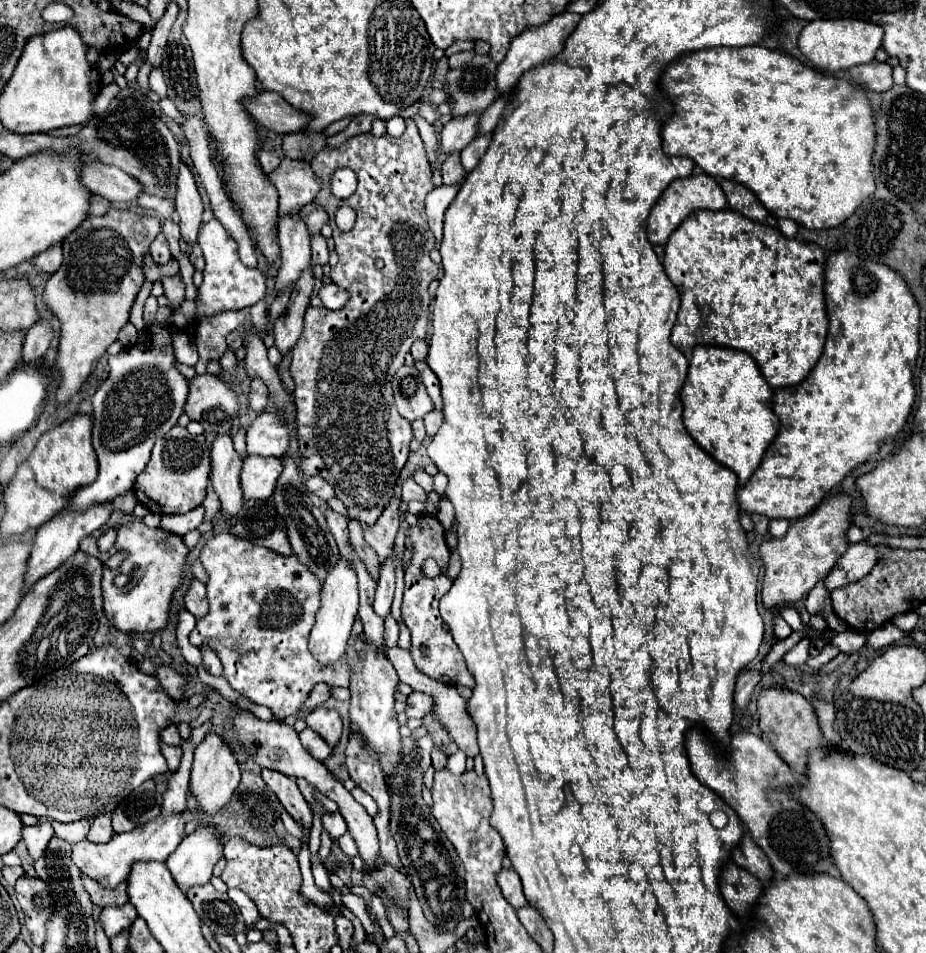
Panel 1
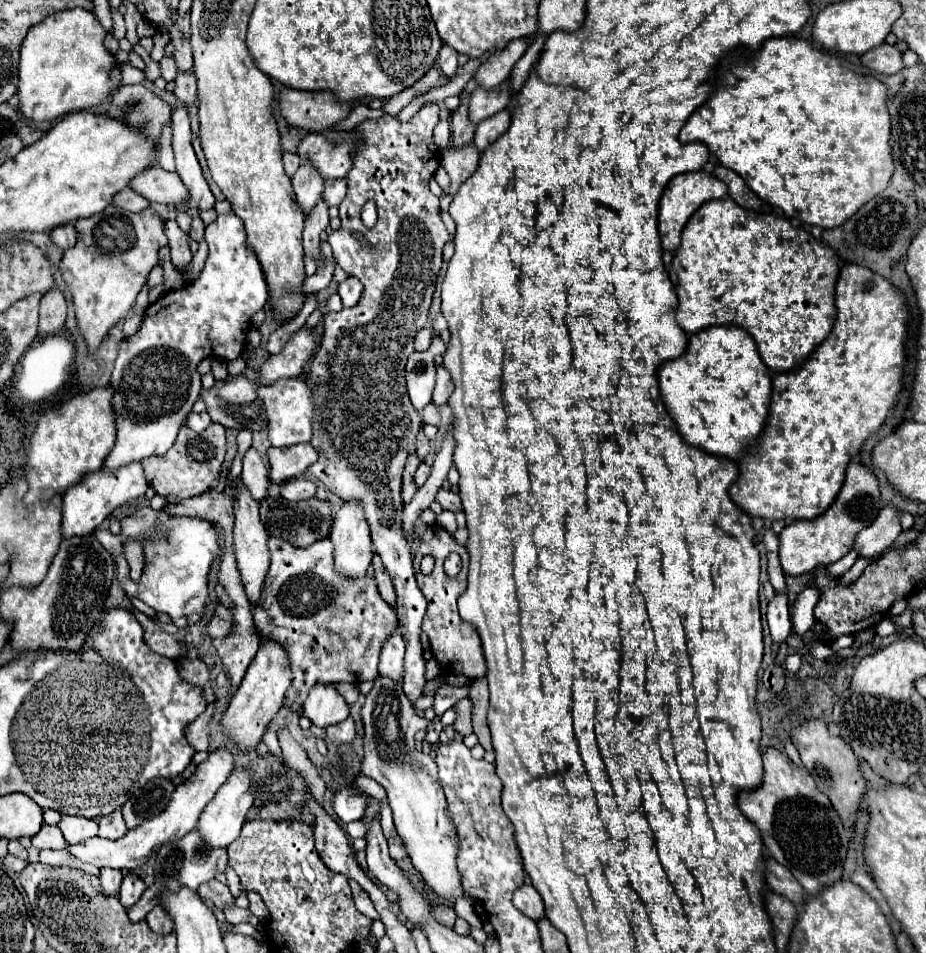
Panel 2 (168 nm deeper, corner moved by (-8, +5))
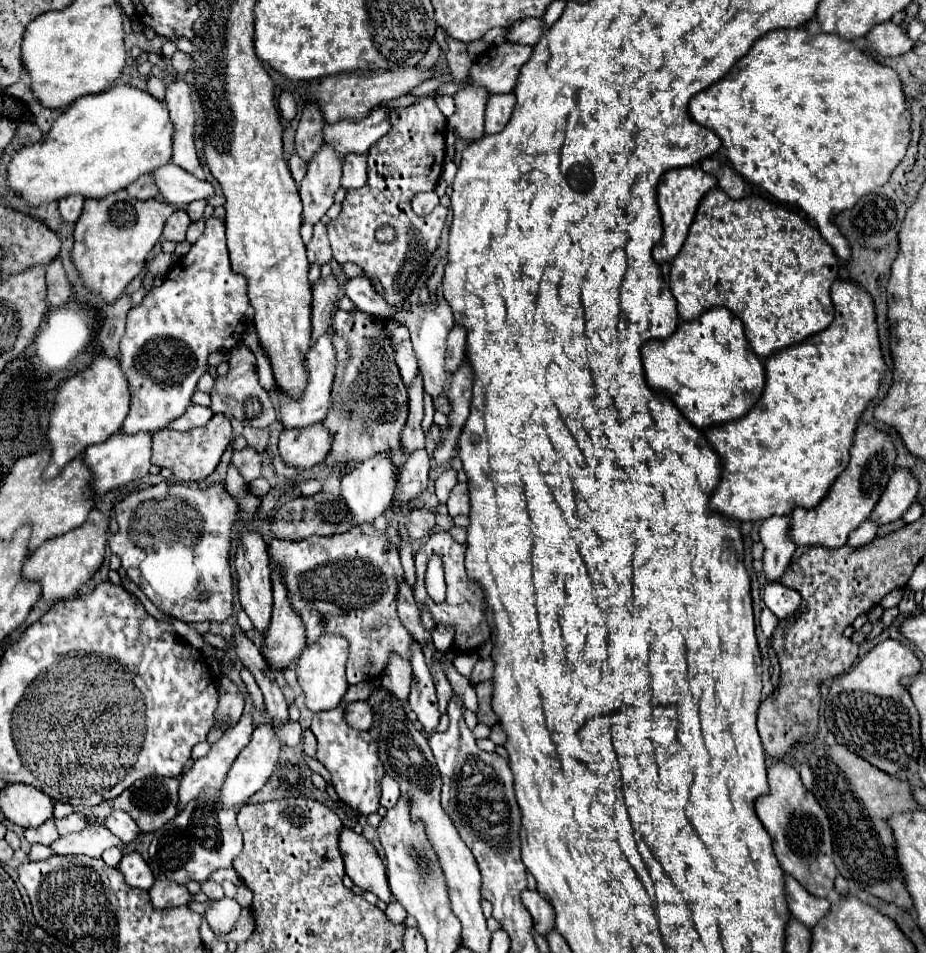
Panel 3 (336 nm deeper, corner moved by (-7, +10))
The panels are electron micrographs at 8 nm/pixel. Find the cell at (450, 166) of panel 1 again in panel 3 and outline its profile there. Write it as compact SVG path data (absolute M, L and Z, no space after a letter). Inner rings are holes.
M437 29L435 41L439 43L439 47L443 49L443 53L447 57L447 65L449 65L449 73L451 73L453 81L457 85L465 87L469 81L469 69L473 65L473 61L467 55L467 45L463 45L461 41L455 41L453 37L447 37L447 33L443 33L443 29Z

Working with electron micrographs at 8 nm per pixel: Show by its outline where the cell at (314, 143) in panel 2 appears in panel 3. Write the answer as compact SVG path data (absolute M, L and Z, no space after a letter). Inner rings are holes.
M375 107L361 121L339 121L323 127L323 143L331 145L339 159L349 153L367 153L367 149L377 143L389 131L387 109Z

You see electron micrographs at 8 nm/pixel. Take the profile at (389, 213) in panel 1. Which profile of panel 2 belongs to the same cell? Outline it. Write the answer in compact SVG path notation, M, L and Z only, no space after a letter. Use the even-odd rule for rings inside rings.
M426 104L422 106L408 122L400 122L396 116L382 116L378 120L366 120L358 126L358 134L360 134L360 150L354 154L354 166L352 170L348 172L348 194L344 198L344 202L340 204L340 230L332 230L328 234L328 244L332 246L332 254L334 254L334 260L338 262L338 266L342 266L346 272L350 272L352 276L356 276L362 284L364 284L364 294L358 302L358 306L354 308L344 308L342 312L328 312L324 316L324 336L322 336L322 342L310 362L310 372L308 372L308 378L310 382L316 386L314 388L314 406L316 406L316 416L314 416L314 436L310 440L310 444L318 450L320 458L308 468L310 474L314 478L318 478L330 492L338 494L344 502L348 502L350 498L358 498L362 500L362 506L364 506L364 514L366 514L366 520L368 520L368 526L370 526L370 532L372 532L372 542L374 542L374 552L382 558L388 574L392 576L392 582L394 582L394 588L396 588L396 594L398 594L398 620L400 620L400 632L402 632L402 638L406 642L406 660L404 660L404 668L406 668L406 674L404 674L404 680L402 680L402 686L404 686L404 694L408 696L410 702L418 700L422 694L424 694L424 688L426 688L426 660L422 656L422 642L420 642L420 624L422 624L422 618L424 618L424 612L426 612L426 598L424 594L420 592L418 584L416 584L416 578L414 578L414 566L412 566L412 552L410 552L410 546L408 546L408 540L404 536L404 530L402 530L402 510L404 510L404 502L402 502L402 472L404 472L404 464L406 464L406 458L412 450L416 450L416 434L420 430L420 414L414 410L410 398L408 398L408 392L406 392L406 380L404 380L404 366L406 366L406 360L408 356L414 352L414 336L420 328L424 328L426 320L428 320L428 310L430 310L430 302L432 302L432 294L434 294L434 284L436 284L436 278L438 278L438 272L440 272L440 266L442 266L442 246L450 240L448 236L448 230L440 218L440 200L428 190L428 182L430 178L436 174L438 166L440 166L440 150L438 146L434 144L434 138L432 138L432 130L434 126L438 124L438 104ZM366 200L376 200L376 206L378 206L378 222L374 228L366 228L362 222L360 222L360 208ZM356 234L360 234L368 246L364 246Z

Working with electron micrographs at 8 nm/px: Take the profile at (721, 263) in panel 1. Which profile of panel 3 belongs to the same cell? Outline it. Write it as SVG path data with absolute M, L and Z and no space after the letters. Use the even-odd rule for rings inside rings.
M715 187L697 207L685 245L671 263L669 287L677 299L677 311L683 321L695 321L713 307L727 307L743 321L753 351L761 359L767 359L771 353L801 343L829 327L833 321L829 289L837 271L839 261L831 245L821 237L817 227L809 225L809 221L801 219L795 211L763 197L733 201L727 193Z

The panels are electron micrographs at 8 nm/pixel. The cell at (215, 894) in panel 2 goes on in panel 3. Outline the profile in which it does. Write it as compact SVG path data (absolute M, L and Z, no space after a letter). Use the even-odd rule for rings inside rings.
M205 881L201 883L201 891L209 897L209 899L223 899L223 887L221 883L215 883L215 881Z

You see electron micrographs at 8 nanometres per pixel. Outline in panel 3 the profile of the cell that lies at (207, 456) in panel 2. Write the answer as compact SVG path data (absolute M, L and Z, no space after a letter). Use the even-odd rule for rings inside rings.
M213 415L211 421L203 427L197 427L197 429L191 429L191 431L163 431L163 433L155 433L153 435L153 457L151 457L151 463L157 465L159 469L167 467L173 471L173 479L179 481L179 483L189 483L189 481L201 481L205 477L209 477L223 451L227 449L231 441L231 423L225 415Z

